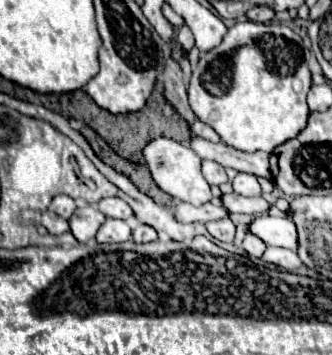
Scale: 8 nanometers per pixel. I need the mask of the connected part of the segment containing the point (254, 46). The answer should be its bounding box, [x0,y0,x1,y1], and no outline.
[188,21,312,153]

